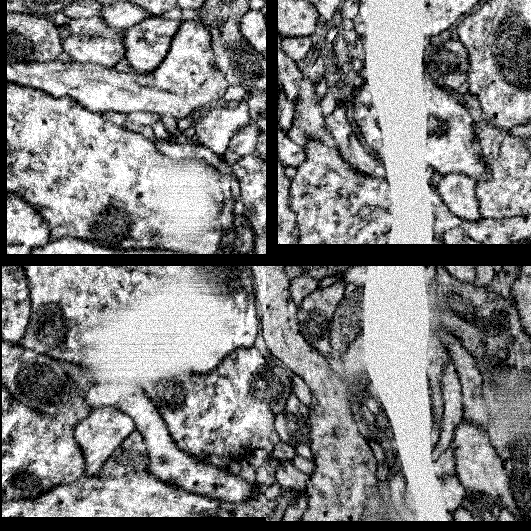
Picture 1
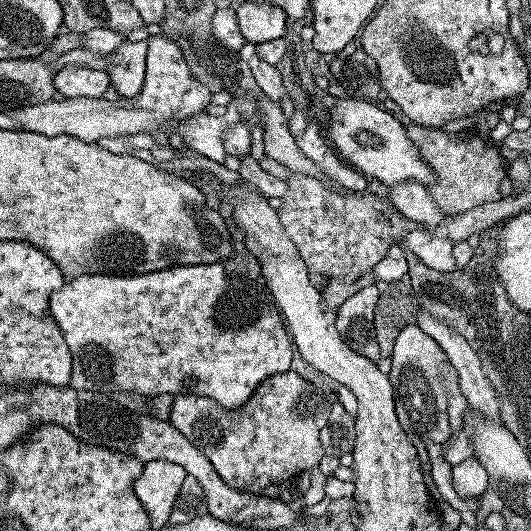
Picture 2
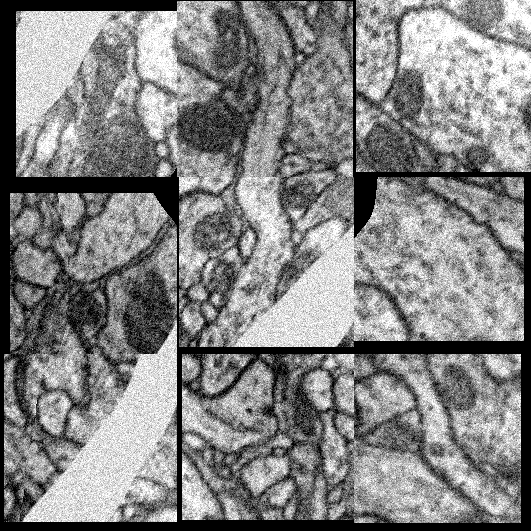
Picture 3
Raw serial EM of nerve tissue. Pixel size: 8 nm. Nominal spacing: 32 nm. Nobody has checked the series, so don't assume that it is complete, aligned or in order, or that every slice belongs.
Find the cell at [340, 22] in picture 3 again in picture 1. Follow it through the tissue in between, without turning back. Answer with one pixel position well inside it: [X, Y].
[308, 118]

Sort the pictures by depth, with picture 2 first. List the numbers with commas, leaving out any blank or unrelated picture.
2, 1, 3

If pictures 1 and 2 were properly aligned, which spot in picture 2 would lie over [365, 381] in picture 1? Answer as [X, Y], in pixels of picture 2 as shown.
[410, 376]

